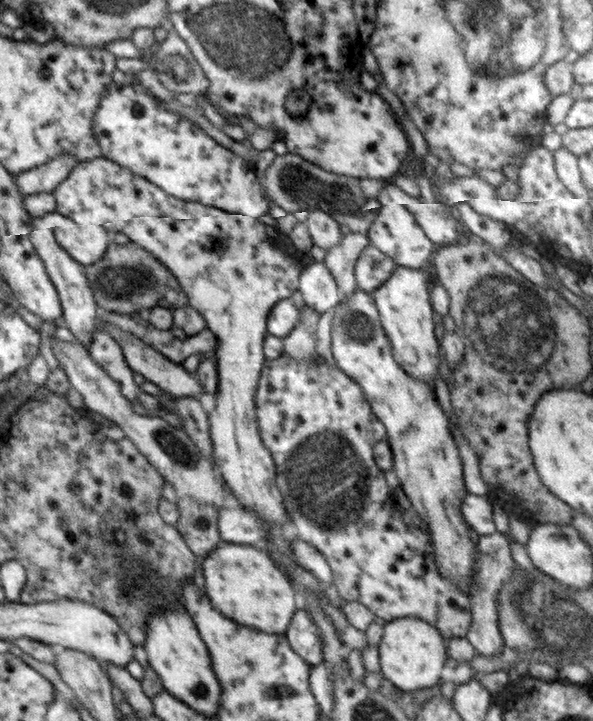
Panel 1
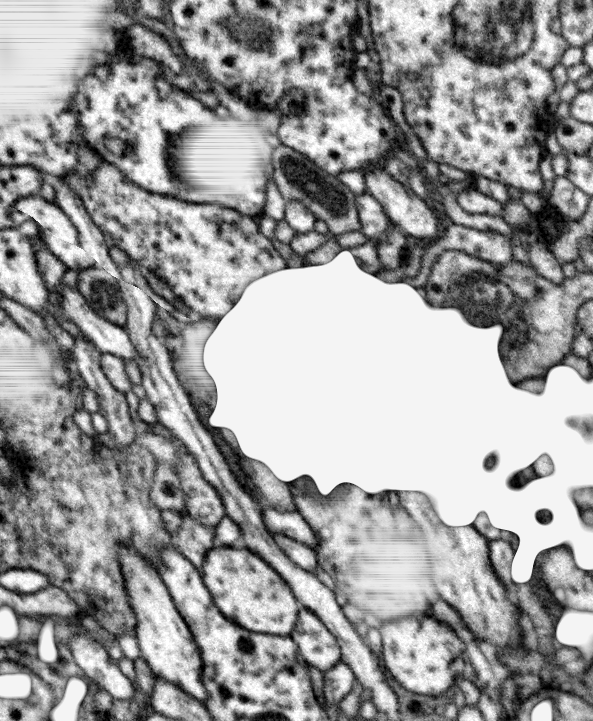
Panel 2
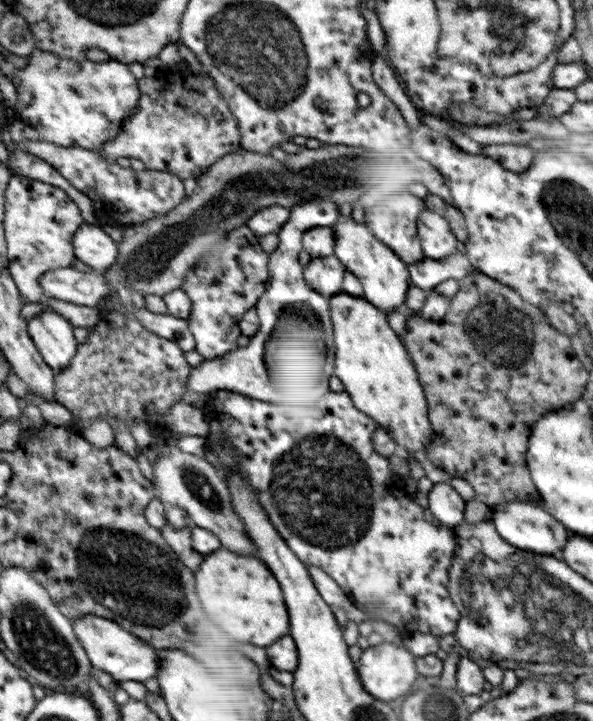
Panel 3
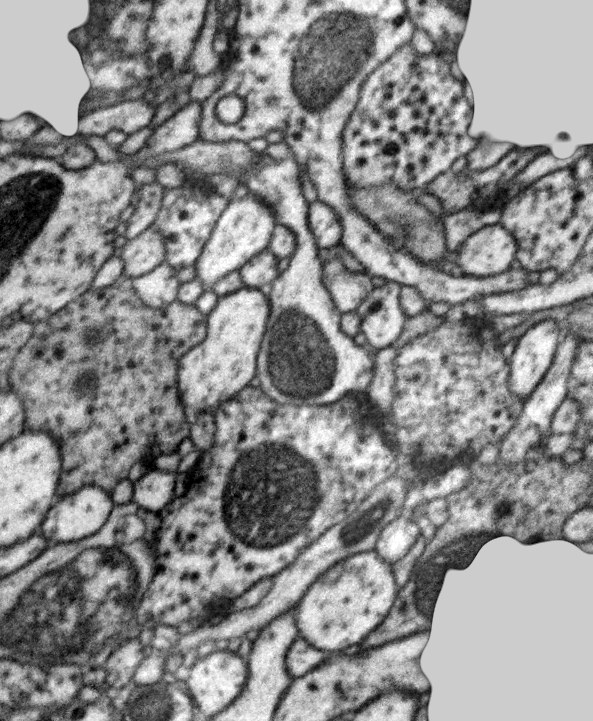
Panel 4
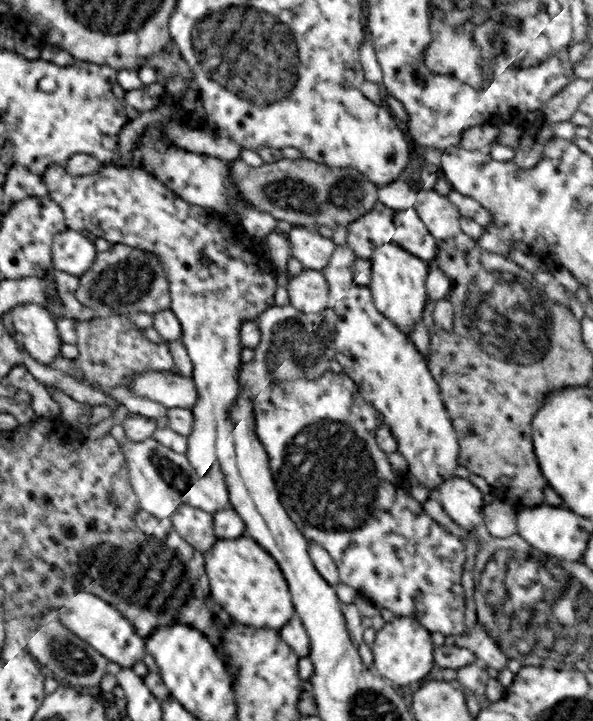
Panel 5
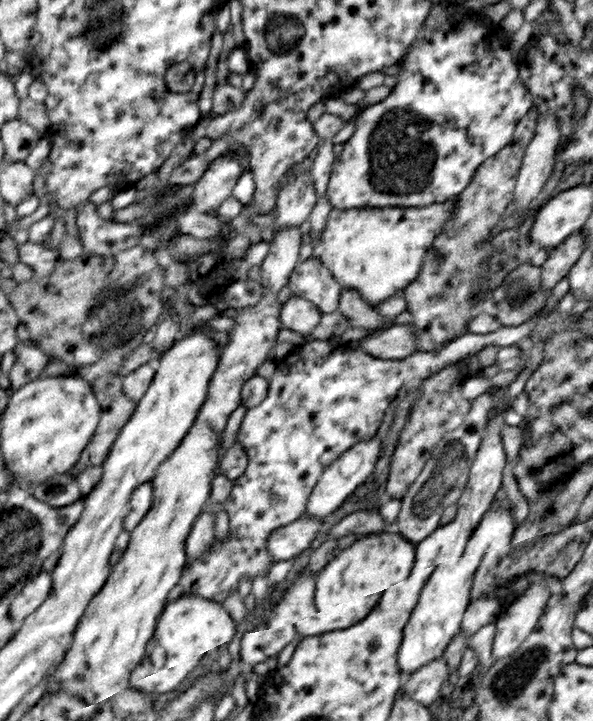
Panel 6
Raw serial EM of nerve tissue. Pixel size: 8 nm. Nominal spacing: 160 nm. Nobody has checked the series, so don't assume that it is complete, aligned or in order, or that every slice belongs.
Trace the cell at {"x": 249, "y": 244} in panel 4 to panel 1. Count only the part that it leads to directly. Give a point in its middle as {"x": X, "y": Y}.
{"x": 406, "y": 309}

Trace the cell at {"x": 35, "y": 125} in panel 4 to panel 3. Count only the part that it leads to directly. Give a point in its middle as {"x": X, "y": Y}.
{"x": 585, "y": 118}

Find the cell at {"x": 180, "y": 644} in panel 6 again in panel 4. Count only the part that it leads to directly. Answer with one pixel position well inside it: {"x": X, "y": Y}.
{"x": 214, "y": 681}

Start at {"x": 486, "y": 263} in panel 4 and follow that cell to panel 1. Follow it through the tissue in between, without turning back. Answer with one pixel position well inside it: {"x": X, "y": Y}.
{"x": 78, "y": 233}

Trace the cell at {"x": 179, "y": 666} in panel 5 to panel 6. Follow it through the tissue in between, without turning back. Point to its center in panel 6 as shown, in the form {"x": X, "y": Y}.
{"x": 436, "y": 619}

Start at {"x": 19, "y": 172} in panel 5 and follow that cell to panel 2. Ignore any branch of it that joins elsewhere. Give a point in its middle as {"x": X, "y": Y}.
{"x": 4, "y": 258}

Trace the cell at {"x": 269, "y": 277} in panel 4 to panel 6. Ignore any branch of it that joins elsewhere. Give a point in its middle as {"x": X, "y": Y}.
{"x": 302, "y": 316}

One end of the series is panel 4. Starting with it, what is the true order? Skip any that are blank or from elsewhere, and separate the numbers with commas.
4, 3, 5, 1, 2, 6

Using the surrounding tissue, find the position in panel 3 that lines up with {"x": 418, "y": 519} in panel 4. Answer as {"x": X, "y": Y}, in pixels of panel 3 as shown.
{"x": 174, "y": 519}

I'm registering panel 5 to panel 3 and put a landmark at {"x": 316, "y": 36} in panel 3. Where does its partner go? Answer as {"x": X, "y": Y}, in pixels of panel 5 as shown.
{"x": 307, "y": 46}

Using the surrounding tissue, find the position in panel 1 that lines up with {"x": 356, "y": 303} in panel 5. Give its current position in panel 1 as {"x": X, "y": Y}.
{"x": 358, "y": 312}

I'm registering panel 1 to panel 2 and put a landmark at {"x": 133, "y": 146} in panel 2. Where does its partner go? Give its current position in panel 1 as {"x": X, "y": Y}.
{"x": 133, "y": 152}

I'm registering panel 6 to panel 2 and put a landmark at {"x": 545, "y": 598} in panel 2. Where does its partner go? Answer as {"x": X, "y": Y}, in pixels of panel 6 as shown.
{"x": 71, "y": 588}

